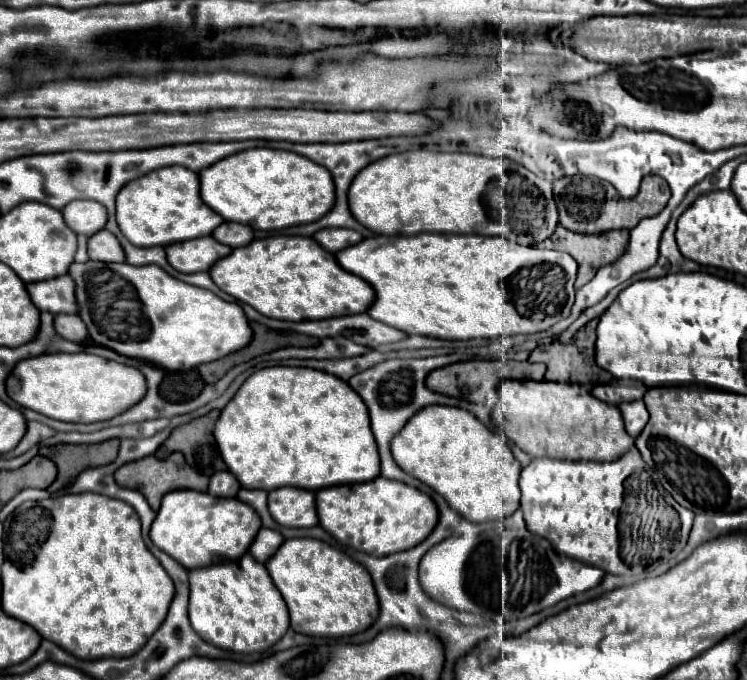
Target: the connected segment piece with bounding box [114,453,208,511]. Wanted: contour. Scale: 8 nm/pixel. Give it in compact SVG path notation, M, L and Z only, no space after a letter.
M172 453L168 459L160 461L156 457L146 457L146 459L140 459L140 461L132 461L132 463L126 463L122 465L116 473L114 473L114 479L120 487L128 487L128 489L136 489L140 491L148 505L158 511L160 507L160 499L170 493L170 491L176 491L176 489L192 489L192 491L206 491L208 489L208 477L206 475L198 475L192 467L186 465L182 453Z

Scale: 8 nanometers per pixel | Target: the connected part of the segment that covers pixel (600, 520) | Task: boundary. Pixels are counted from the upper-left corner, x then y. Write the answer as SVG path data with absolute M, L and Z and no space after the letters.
M632 447L624 457L612 463L592 463L592 461L558 461L558 459L532 459L532 463L522 469L520 489L522 489L522 511L524 521L530 533L536 533L548 539L558 553L584 561L588 565L596 565L612 575L628 575L632 569L624 565L624 557L620 557L620 505L624 503L624 481L634 471L644 469L642 457L638 457L638 449Z

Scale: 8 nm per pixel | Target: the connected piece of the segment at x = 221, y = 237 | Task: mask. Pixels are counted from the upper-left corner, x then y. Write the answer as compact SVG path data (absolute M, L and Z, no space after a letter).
M222 223L218 229L214 229L212 237L232 249L236 247L244 247L248 243L254 241L254 231L248 225L240 225L240 223Z

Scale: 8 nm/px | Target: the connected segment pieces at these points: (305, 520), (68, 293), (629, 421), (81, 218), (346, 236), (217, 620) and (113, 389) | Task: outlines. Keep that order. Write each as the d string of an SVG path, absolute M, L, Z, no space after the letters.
M274 489L268 493L268 509L276 523L284 527L316 527L314 493L306 489Z
M56 277L52 281L38 281L26 285L32 303L40 311L48 311L52 315L58 313L72 313L76 315L76 285L72 285L72 277Z
M638 399L638 401L630 401L630 403L620 403L618 409L620 409L620 413L622 413L626 431L628 431L632 437L638 437L638 435L642 433L644 425L648 423L648 411L646 411L646 407L644 407L644 401Z
M72 201L62 209L64 221L66 225L74 231L74 233L82 233L82 235L94 235L98 233L98 229L104 229L106 221L108 221L108 213L104 209L104 205L96 203L96 201Z
M322 229L314 235L314 239L324 247L328 249L330 253L338 253L340 249L346 249L350 245L356 245L362 241L362 235L354 229Z
M246 553L242 557L242 565L230 561L190 571L190 623L204 641L220 649L234 653L262 653L278 643L288 631L288 609L280 593L274 589L266 567Z
M48 353L20 361L6 381L8 395L26 409L70 423L108 421L140 401L146 393L140 369L90 353Z

